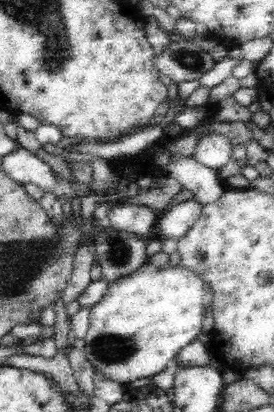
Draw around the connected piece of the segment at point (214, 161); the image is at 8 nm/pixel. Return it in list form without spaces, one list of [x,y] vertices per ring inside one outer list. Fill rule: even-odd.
[[[206,134],[198,140],[193,158],[206,167],[219,171],[225,167],[232,156],[233,146],[221,134]]]

